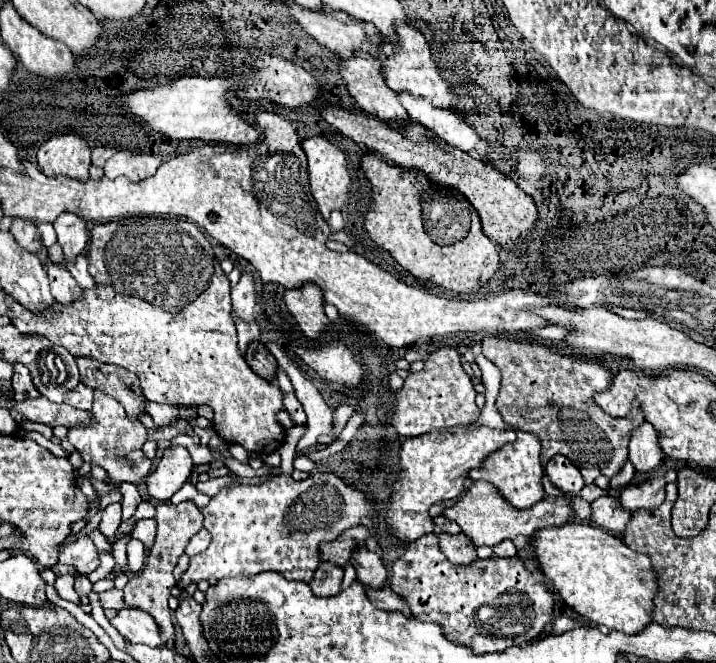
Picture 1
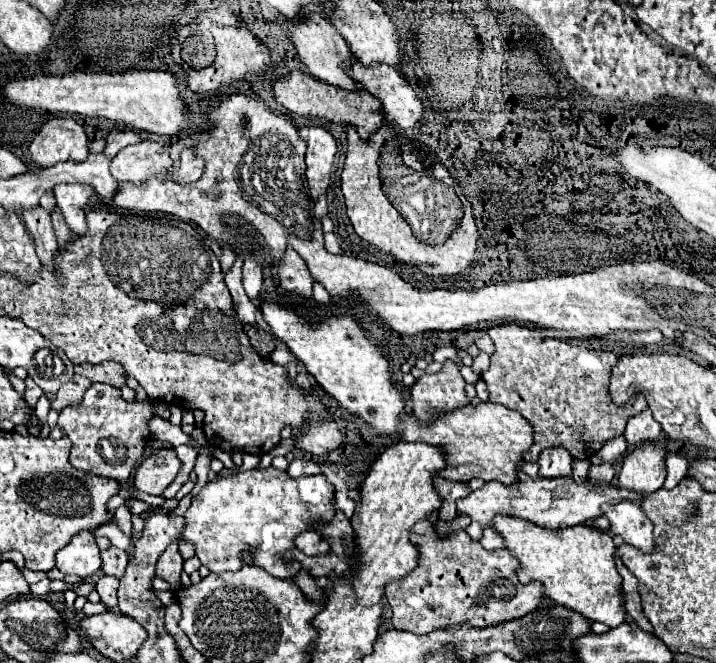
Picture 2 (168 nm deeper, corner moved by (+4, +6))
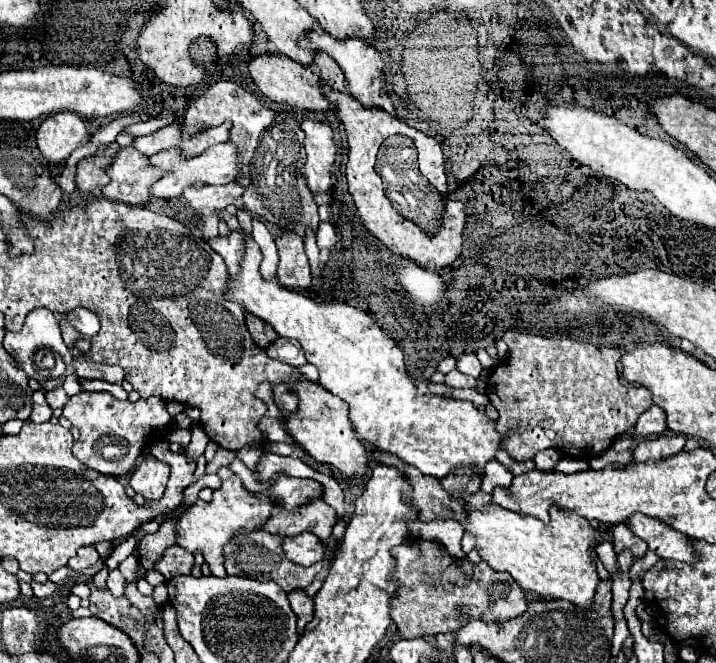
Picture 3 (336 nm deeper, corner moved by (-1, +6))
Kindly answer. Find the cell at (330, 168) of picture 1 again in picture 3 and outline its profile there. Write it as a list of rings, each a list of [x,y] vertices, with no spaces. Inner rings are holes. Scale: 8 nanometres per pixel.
[[[303,119],[301,129],[305,131],[305,151],[307,163],[303,167],[303,175],[307,177],[309,191],[327,191],[331,187],[331,165],[335,163],[337,147],[333,139],[333,131],[329,125]]]

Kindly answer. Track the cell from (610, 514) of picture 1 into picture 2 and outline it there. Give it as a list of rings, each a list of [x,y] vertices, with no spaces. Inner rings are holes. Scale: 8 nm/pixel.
[[[622,501],[620,505],[608,505],[604,515],[610,521],[610,533],[620,535],[624,543],[634,545],[642,553],[652,553],[656,549],[652,535],[652,521],[632,501]]]

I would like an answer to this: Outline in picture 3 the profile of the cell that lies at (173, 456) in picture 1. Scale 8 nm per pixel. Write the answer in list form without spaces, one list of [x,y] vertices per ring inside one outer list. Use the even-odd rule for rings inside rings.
[[[147,457],[143,459],[131,475],[131,487],[141,493],[147,501],[161,499],[165,491],[165,481],[169,479],[169,465]]]

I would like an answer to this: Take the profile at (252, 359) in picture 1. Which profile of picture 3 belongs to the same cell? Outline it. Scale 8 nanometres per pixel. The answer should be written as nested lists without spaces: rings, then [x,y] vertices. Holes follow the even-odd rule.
[[[251,313],[245,315],[245,321],[247,321],[247,329],[249,329],[255,345],[259,345],[261,349],[267,349],[269,343],[275,341],[277,333],[275,333],[273,327],[269,327],[265,321],[261,321],[259,317],[253,317]]]

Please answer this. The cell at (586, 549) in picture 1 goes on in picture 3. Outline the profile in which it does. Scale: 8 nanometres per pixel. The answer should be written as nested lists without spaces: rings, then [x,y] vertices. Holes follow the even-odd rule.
[[[477,491],[477,493],[463,493],[463,507],[469,513],[467,523],[463,523],[465,531],[477,535],[477,551],[483,557],[489,567],[495,571],[507,571],[525,591],[537,593],[543,599],[567,599],[573,605],[579,607],[591,607],[595,589],[599,585],[599,575],[595,569],[595,557],[593,557],[593,547],[603,539],[603,531],[595,529],[589,525],[585,517],[577,517],[575,513],[569,513],[567,509],[551,509],[551,521],[543,525],[543,521],[537,521],[535,517],[519,515],[515,511],[503,509],[499,505],[491,503],[491,495]]]

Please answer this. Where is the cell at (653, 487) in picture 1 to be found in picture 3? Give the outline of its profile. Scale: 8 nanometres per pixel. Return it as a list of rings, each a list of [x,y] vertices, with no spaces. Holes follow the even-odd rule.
[[[661,435],[657,439],[641,441],[633,449],[633,463],[647,463],[647,461],[661,461],[667,459],[679,451],[683,451],[685,437],[681,435]]]

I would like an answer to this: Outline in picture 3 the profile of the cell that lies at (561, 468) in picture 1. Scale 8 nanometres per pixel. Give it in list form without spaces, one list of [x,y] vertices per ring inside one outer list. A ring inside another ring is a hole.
[[[545,449],[541,451],[533,461],[535,461],[535,467],[539,471],[555,471],[555,465],[563,459],[561,453],[557,453],[557,449]]]

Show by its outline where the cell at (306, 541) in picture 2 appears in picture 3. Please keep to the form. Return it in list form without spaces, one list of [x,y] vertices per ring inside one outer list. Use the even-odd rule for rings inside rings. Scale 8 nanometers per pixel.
[[[301,533],[297,537],[285,537],[283,551],[297,565],[313,565],[313,563],[321,561],[325,555],[321,539],[317,539],[317,535],[313,535],[313,533]]]

